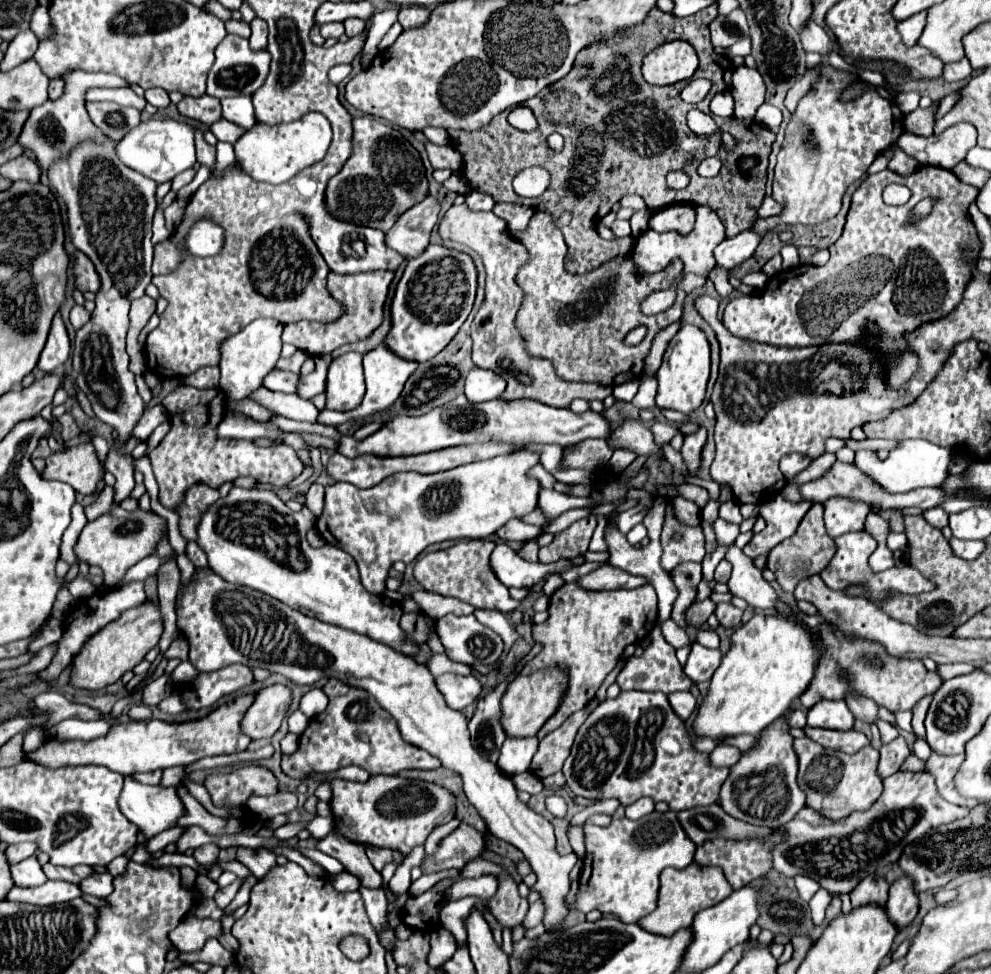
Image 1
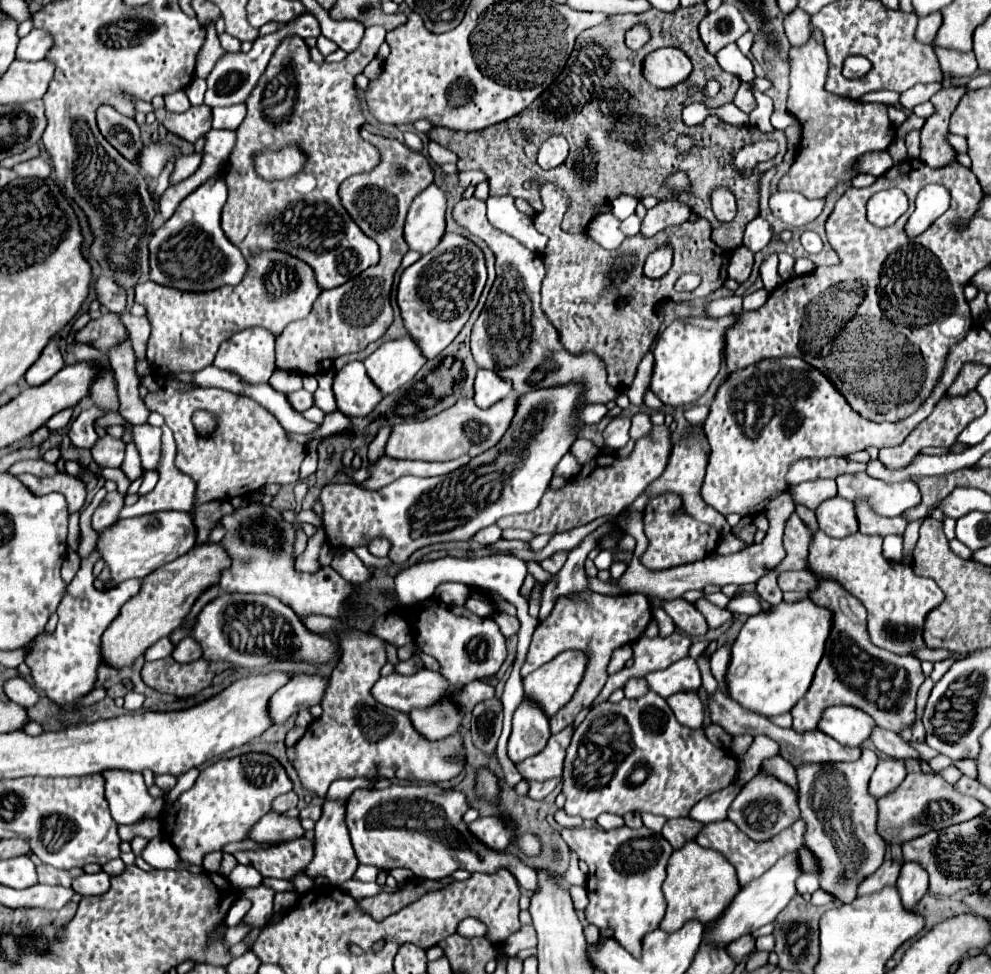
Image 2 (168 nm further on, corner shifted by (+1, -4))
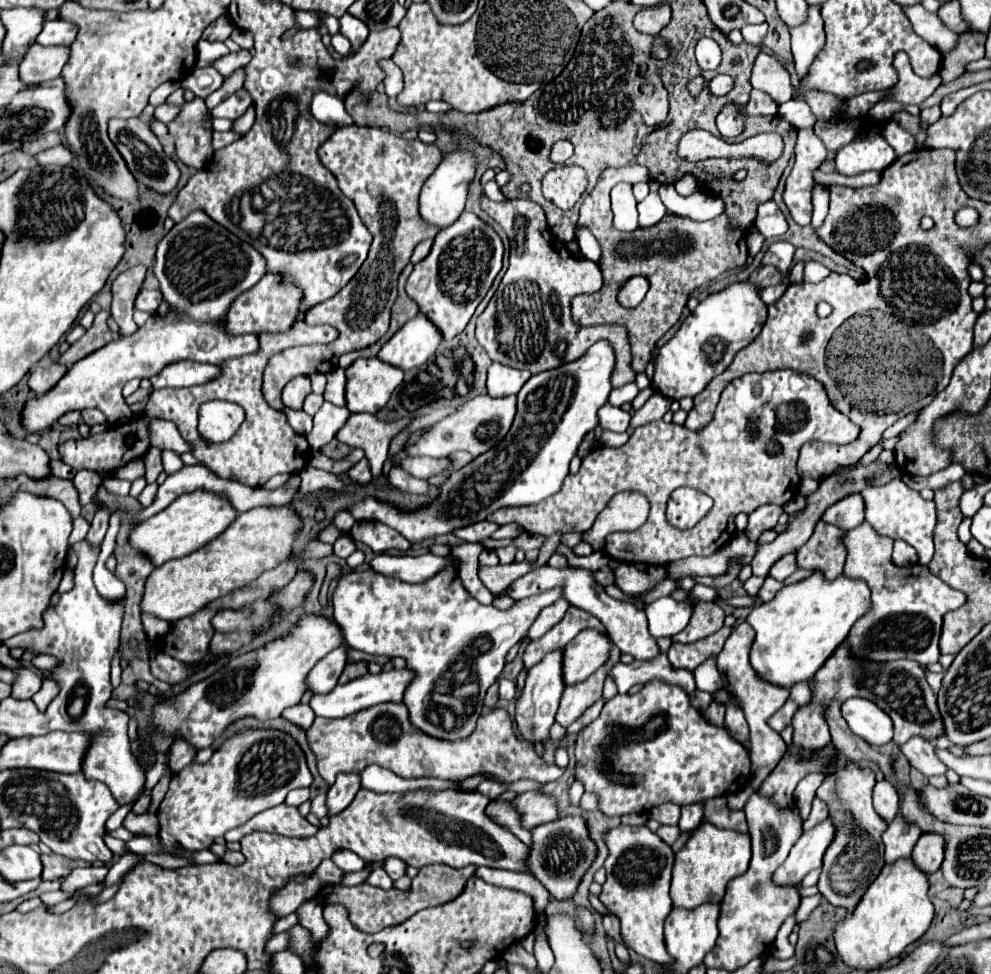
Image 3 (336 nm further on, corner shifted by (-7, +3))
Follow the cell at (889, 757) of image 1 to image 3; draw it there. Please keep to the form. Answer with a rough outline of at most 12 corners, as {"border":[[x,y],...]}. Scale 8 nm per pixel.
{"border":[[889,781],[875,785],[873,807],[891,823],[899,809],[899,793]]}

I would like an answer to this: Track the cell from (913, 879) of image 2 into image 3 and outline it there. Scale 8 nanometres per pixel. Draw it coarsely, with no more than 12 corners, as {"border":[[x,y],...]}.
{"border":[[923,833],[913,849],[913,861],[925,873],[943,863],[945,839]]}

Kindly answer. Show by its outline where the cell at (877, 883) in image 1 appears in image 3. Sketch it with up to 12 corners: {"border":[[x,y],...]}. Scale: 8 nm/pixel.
{"border":[[895,817],[883,833],[885,861],[909,857],[921,829]]}

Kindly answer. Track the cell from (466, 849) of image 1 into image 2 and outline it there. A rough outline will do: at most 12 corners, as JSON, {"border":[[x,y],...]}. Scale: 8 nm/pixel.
{"border":[[499,816],[477,818],[471,834],[495,852],[509,842],[509,828]]}

